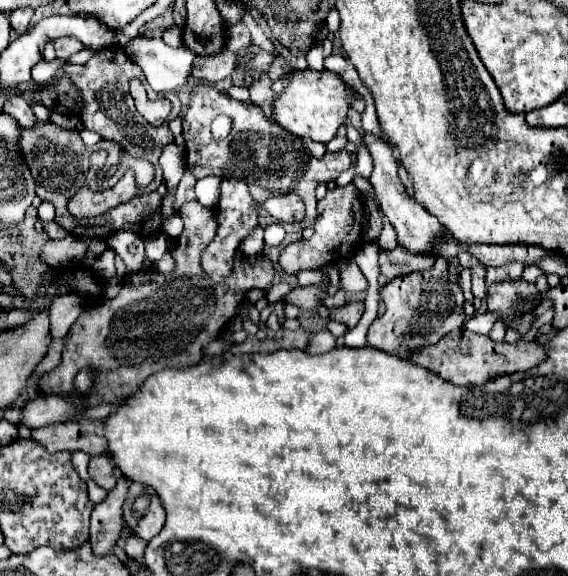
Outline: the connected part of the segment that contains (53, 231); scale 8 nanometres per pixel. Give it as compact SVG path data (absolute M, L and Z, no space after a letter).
M54 220L49 222L44 222L44 231L53 240L59 240L59 238L65 238L68 232L61 228Z

